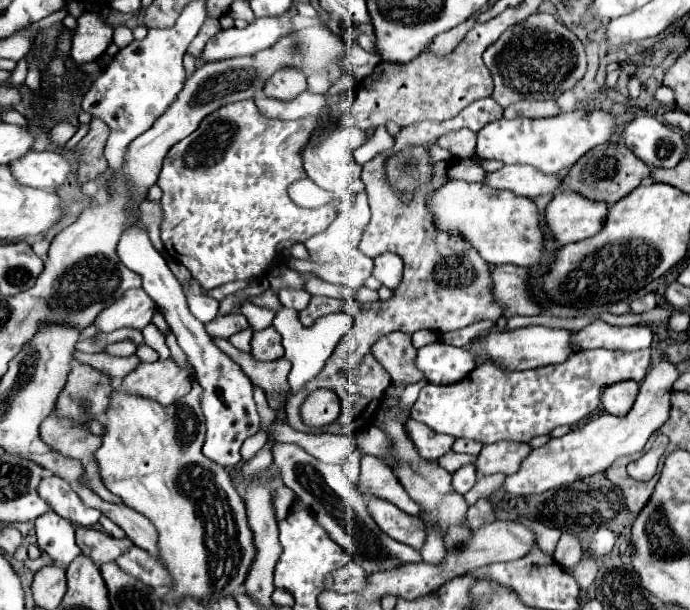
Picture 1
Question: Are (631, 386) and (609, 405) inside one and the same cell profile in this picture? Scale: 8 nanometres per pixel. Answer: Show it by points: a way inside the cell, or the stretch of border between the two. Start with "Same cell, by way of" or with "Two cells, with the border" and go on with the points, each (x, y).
Same cell, by way of (622, 399)

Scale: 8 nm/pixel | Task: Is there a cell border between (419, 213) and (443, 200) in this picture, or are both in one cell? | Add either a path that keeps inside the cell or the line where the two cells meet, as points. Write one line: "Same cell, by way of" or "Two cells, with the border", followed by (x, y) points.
Two cells, with the border (452, 180), (428, 197), (428, 206), (431, 208), (432, 214), (435, 216), (436, 226), (440, 230), (457, 234), (460, 238), (466, 239), (472, 247)

